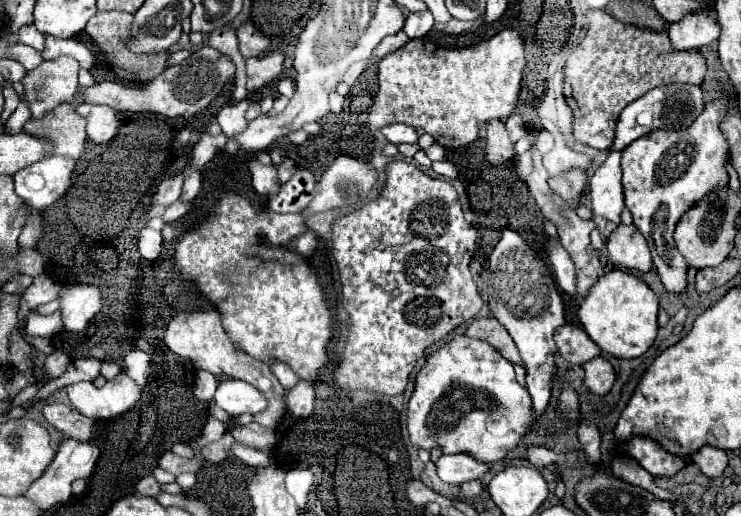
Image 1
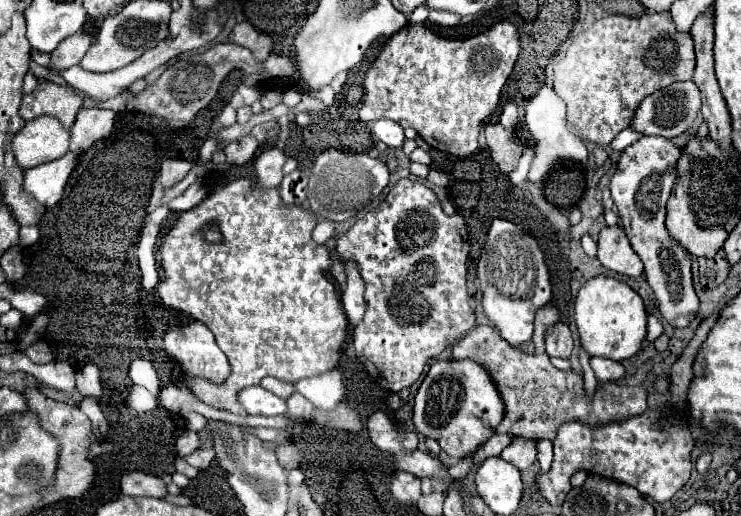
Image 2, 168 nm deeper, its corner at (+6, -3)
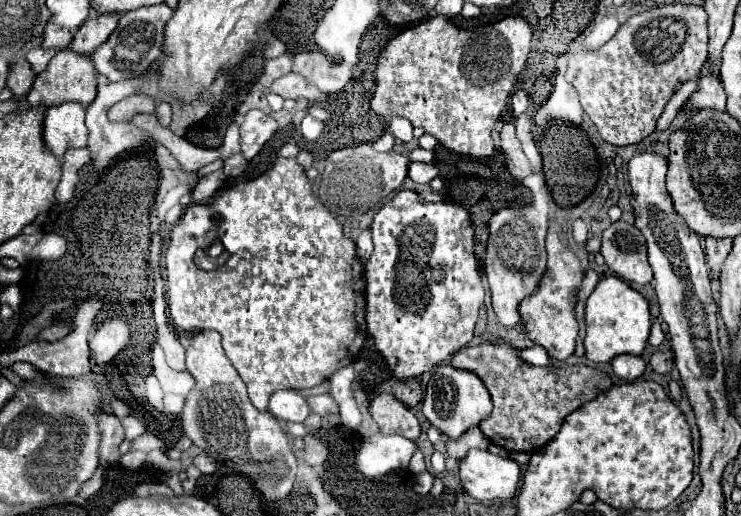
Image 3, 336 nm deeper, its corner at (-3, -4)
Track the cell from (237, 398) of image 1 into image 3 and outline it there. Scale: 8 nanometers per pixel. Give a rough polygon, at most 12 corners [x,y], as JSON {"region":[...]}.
{"region":[[297,391],[273,393],[269,411],[281,421],[303,423],[311,413]]}

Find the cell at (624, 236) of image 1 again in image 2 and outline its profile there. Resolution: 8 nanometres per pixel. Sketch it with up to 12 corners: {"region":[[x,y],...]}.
{"region":[[620,226],[598,236],[604,268],[640,276],[642,264]]}

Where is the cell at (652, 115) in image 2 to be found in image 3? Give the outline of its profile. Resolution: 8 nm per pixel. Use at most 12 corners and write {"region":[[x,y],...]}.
{"region":[[719,77],[701,79],[685,105],[725,109]]}

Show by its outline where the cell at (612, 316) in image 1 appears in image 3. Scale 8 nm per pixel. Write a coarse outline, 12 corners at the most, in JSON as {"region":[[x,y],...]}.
{"region":[[619,277],[585,303],[585,357],[647,345],[649,303]]}

